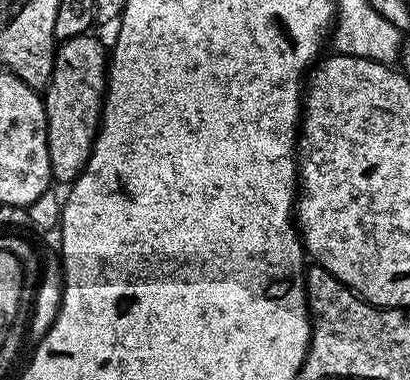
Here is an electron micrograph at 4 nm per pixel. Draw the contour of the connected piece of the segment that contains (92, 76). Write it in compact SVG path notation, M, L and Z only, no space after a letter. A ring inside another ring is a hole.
M90 33L65 38L58 43L51 79L43 98L47 113L47 143L51 177L56 183L70 184L86 170L99 120L103 117L103 99L107 92L109 50Z

